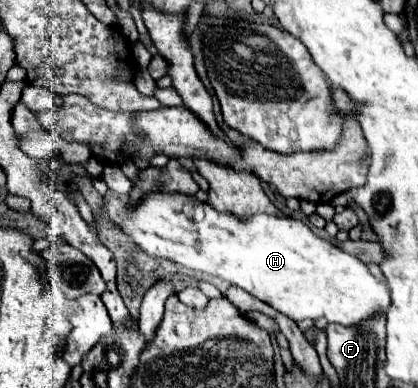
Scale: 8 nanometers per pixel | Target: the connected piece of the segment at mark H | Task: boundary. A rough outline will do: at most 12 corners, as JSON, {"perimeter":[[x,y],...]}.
{"perimeter":[[150,193],[106,215],[152,257],[292,321],[386,313],[368,265],[290,217]]}

